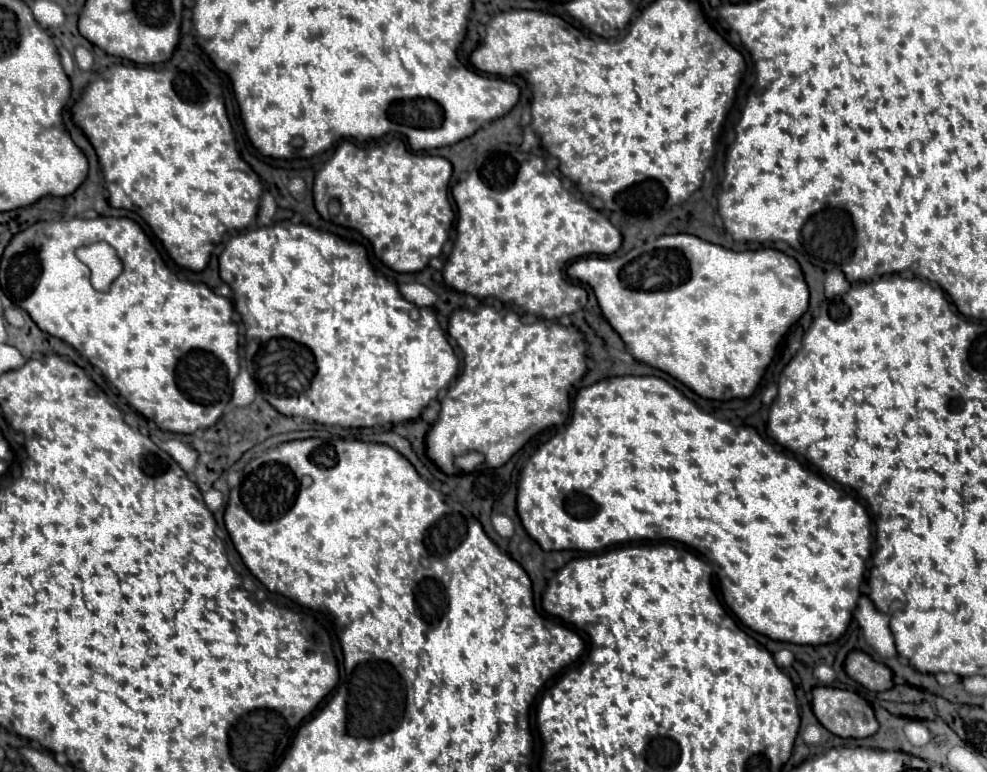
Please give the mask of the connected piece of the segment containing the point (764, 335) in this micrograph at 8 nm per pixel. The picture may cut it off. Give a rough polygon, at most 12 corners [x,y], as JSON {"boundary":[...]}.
{"boundary":[[691,234],[581,258],[629,354],[749,398],[799,264]]}

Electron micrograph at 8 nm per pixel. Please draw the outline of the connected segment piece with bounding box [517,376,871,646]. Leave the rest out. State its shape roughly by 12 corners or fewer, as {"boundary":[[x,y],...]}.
{"boundary":[[657,376],[525,464],[543,550],[681,542],[779,642],[849,626],[867,510]]}

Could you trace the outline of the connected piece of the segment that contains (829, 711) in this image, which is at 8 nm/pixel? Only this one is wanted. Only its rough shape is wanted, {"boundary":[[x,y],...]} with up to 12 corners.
{"boundary":[[817,686],[811,706],[841,738],[879,728],[871,706],[849,690]]}

